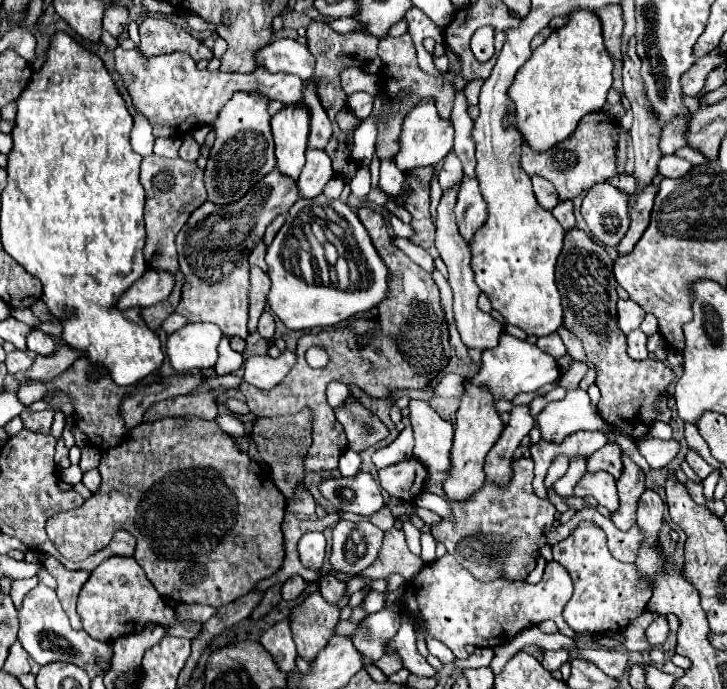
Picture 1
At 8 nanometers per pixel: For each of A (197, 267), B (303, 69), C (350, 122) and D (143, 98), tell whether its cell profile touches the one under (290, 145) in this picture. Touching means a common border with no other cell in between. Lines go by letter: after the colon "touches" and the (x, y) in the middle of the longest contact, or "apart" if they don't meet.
A: touches (284, 173)
B: apart
C: apart
D: touches (293, 102)

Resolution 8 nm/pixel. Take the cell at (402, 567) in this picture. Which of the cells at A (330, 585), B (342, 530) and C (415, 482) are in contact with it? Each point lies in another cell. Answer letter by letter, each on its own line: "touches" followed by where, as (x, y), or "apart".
A: touches (346, 589)
B: touches (375, 558)
C: apart

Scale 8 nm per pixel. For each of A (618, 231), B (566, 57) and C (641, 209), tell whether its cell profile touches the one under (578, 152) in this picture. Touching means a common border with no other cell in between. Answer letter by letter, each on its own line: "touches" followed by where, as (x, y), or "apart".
A: touches (597, 183)
B: touches (561, 140)
C: apart

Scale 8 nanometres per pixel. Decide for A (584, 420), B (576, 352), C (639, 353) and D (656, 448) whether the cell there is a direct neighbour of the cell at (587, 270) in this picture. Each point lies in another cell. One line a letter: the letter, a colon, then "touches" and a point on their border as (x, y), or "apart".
A: touches (605, 421)
B: touches (578, 338)
C: touches (629, 355)
D: touches (641, 436)

